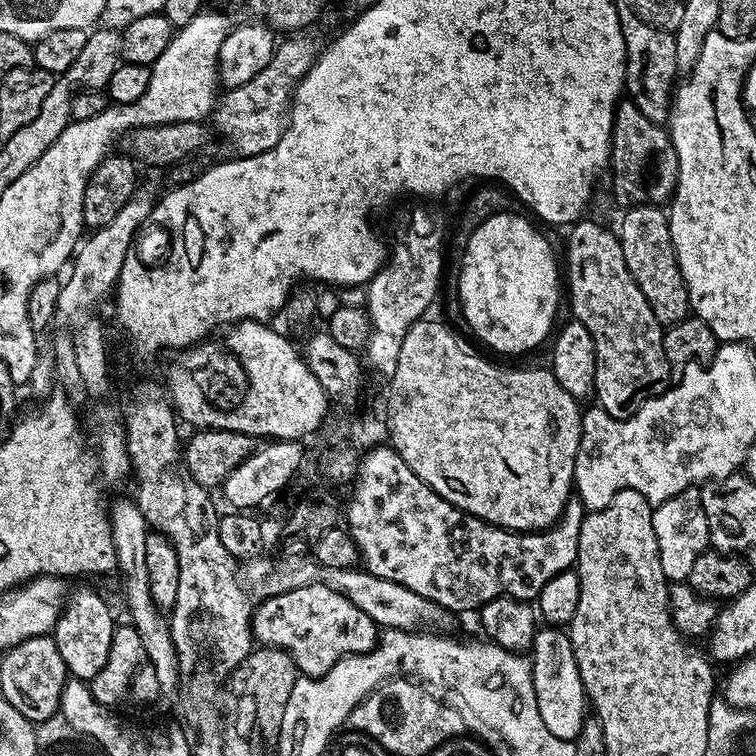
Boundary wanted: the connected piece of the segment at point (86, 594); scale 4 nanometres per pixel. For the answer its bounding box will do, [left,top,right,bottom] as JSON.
[52,588,116,682]

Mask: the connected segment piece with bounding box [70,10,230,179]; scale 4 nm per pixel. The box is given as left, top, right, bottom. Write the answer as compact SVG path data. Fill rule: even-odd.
M205 10L199 12L193 20L190 22L186 22L186 26L182 26L178 29L178 31L173 35L172 41L170 42L170 46L166 46L166 50L162 50L162 58L158 58L157 60L152 63L151 70L152 73L150 74L150 86L146 86L146 94L142 94L142 98L138 98L138 102L134 102L133 104L112 104L109 107L106 107L102 110L102 114L94 114L94 118L86 118L85 120L73 120L70 124L70 130L72 130L72 124L78 130L100 130L100 132L104 132L106 134L106 146L78 146L78 152L82 152L82 156L80 158L76 158L78 162L76 162L76 166L80 168L80 170L84 170L86 174L84 177L86 179L90 178L90 174L92 171L97 168L107 158L108 155L117 147L119 136L127 137L129 134L135 132L137 129L142 127L154 127L158 126L159 124L168 124L168 123L182 123L186 122L187 120L196 120L196 121L203 121L205 118L211 117L215 106L216 101L218 99L218 91L216 92L216 88L218 89L218 73L216 71L216 63L218 62L218 52L222 50L222 42L227 38L230 31L230 23L228 24L228 20L226 17L223 16L220 12L211 12L211 10Z

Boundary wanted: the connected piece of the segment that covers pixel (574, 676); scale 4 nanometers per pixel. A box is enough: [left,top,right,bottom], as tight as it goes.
[530,626,590,742]

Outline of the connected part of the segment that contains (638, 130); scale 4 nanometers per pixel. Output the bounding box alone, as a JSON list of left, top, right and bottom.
[610,99,680,210]

